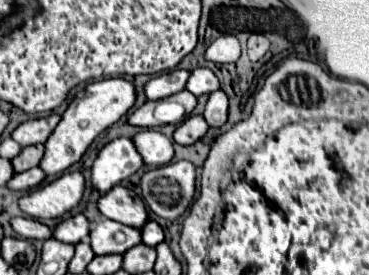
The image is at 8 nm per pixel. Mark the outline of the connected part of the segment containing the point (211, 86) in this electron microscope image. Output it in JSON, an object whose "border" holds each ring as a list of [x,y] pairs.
{"border":[[[197,68],[191,72],[189,82],[187,82],[187,90],[193,94],[211,94],[215,90],[219,90],[221,84],[217,80],[217,76],[209,70],[209,68]]]}

